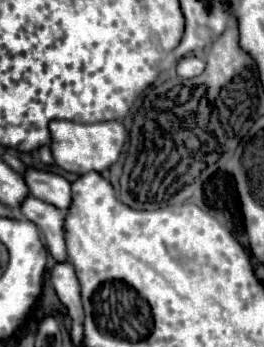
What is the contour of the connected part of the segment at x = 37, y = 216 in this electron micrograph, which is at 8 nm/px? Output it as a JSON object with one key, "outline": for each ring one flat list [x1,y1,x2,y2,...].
{"outline":[[33,195,25,197,25,201,19,205,19,211,23,213,25,219,41,227,55,261,65,261,67,249,65,249,65,235,63,235,63,211,41,199,35,199]]}

